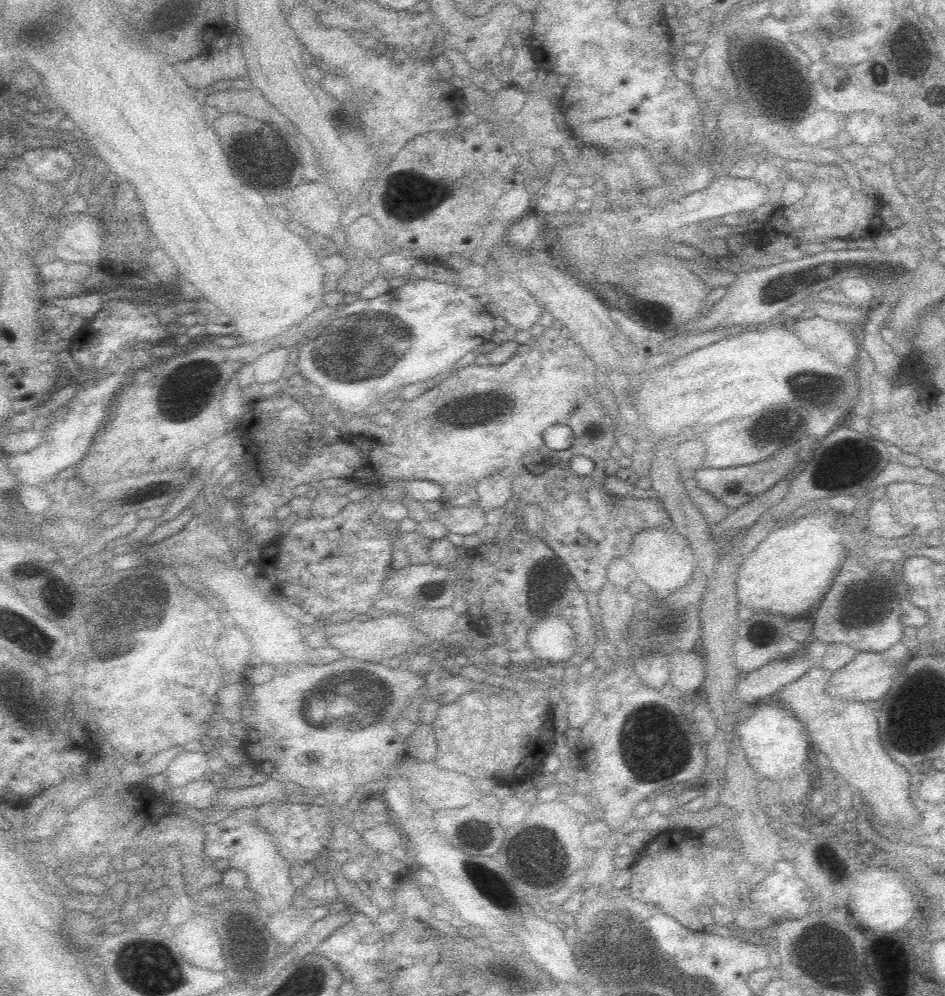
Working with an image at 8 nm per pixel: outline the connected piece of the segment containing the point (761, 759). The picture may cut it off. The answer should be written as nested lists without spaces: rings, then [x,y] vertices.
[[[770,704],[760,706],[746,722],[738,726],[740,746],[748,756],[748,762],[762,778],[790,778],[802,772],[808,758],[808,734],[802,722],[784,708],[774,708]]]

